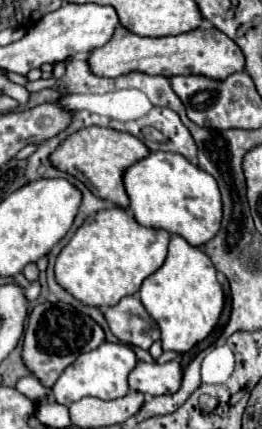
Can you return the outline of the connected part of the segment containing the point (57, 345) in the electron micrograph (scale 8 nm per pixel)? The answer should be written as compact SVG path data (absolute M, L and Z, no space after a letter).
M41 303L29 315L29 325L23 337L23 361L45 387L53 387L67 365L71 365L81 353L97 349L103 341L103 329L89 315L67 303Z

